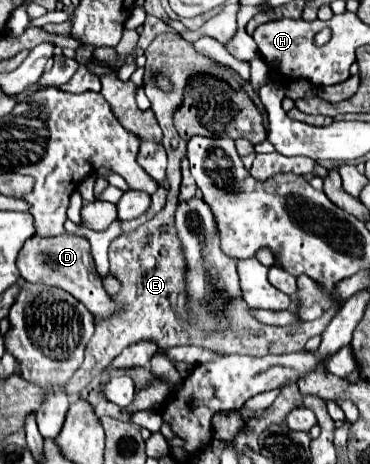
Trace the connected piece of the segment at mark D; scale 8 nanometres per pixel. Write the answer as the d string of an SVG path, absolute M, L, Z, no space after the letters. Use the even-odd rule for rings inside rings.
M58 235L58 237L30 237L24 247L20 249L16 257L16 265L20 275L30 281L30 283L42 283L42 285L52 285L68 291L72 297L76 297L80 303L90 309L94 315L94 321L102 321L106 317L114 317L114 313L120 311L118 303L114 297L110 297L104 287L102 287L102 277L96 269L90 243L78 235Z

